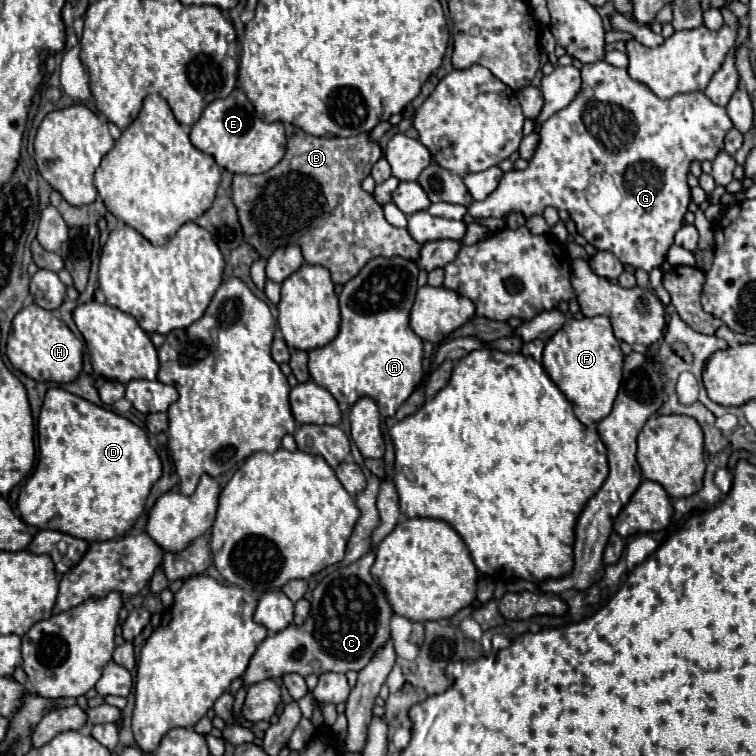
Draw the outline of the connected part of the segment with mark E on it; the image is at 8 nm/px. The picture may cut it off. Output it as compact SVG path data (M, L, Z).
M235 88L227 98L213 100L191 128L191 144L215 158L215 162L233 174L261 174L271 170L285 154L285 128L281 122L263 122L255 116L253 104L245 92Z

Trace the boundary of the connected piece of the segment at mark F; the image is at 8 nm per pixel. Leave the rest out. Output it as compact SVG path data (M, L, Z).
M593 316L571 320L561 330L555 332L551 340L547 340L543 350L543 368L559 388L567 400L581 410L575 410L575 416L585 424L591 426L603 420L613 406L622 382L623 352L619 340L613 336L611 322L607 316Z

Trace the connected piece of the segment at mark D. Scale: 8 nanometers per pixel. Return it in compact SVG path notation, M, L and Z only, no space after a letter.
M49 388L41 406L39 422L39 460L35 472L25 482L17 508L29 526L67 532L89 542L107 542L125 536L143 514L151 486L161 476L161 460L149 444L147 432L113 410L95 406L63 388Z

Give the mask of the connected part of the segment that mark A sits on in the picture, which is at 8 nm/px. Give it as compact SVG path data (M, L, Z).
M401 256L371 258L359 270L359 274L343 286L339 294L339 306L341 306L339 334L327 346L309 352L309 372L313 382L327 388L337 402L355 404L363 396L373 398L379 406L382 421L395 416L397 408L413 394L413 390L423 378L423 340L409 326L409 312L419 288L417 274L419 266L415 260L407 260Z

